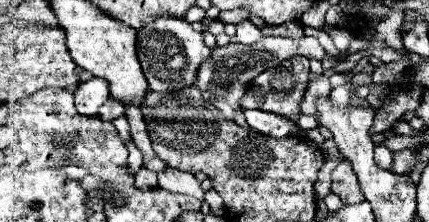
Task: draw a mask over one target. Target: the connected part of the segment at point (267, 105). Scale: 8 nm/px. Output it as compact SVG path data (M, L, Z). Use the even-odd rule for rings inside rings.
M300 58L300 60L286 60L284 64L276 66L276 68L268 68L266 72L258 74L254 78L252 84L248 84L244 96L242 96L242 108L258 108L258 110L266 110L266 112L274 112L280 116L286 116L290 120L298 120L300 114L300 100L302 94L308 86L308 78L300 78L300 76L308 76L308 60Z

